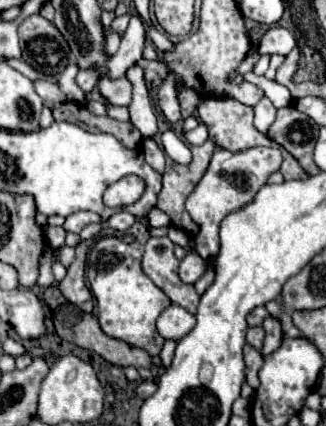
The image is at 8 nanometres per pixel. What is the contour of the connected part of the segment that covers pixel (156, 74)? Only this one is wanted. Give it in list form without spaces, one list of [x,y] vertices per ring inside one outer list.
[[[140,59],[138,65],[144,69],[144,79],[146,79],[146,87],[148,89],[156,89],[160,85],[160,81],[164,79],[164,75],[168,73],[168,69],[162,65],[162,61]]]

